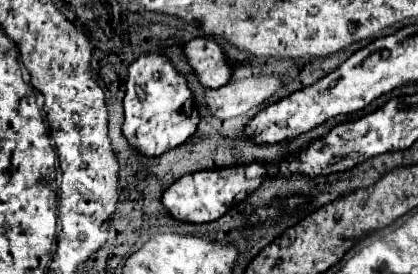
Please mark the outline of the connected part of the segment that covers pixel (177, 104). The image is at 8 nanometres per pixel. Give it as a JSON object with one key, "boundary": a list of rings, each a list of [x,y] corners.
{"boundary":[[[152,51],[140,55],[128,67],[126,79],[126,97],[124,97],[124,113],[126,121],[122,127],[128,143],[146,157],[158,157],[178,145],[182,145],[188,137],[194,135],[200,117],[194,109],[192,91],[188,87],[186,77],[182,77],[176,67],[170,63],[170,57],[164,51]]]}

